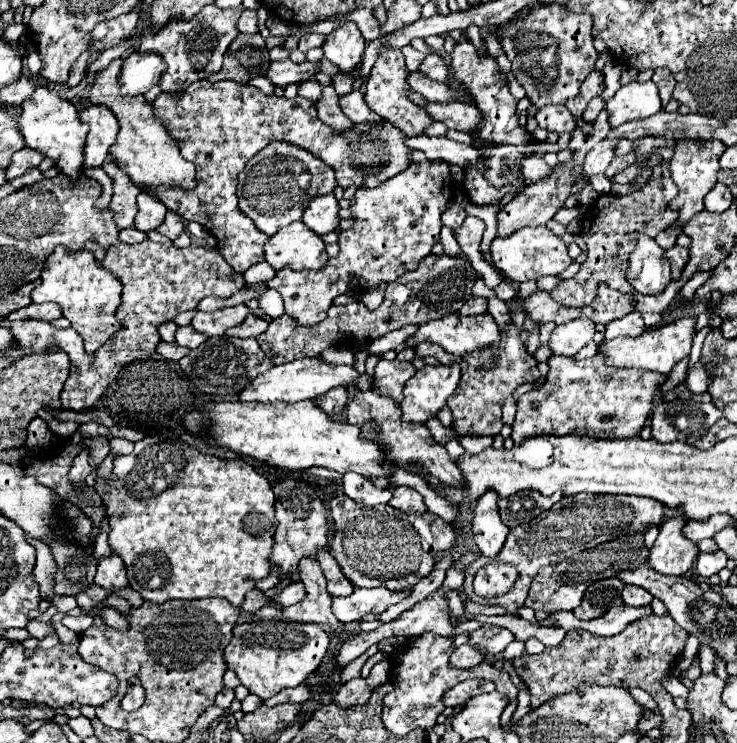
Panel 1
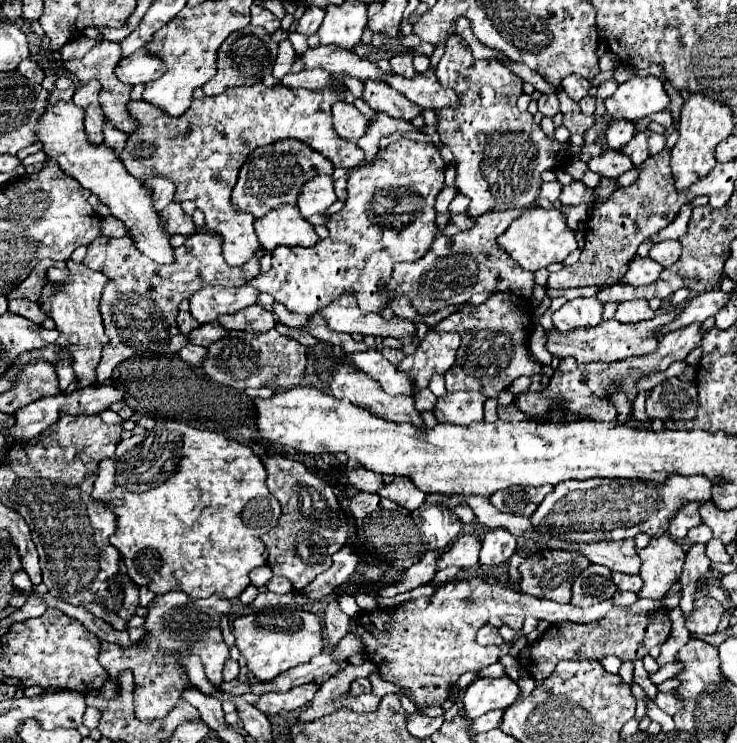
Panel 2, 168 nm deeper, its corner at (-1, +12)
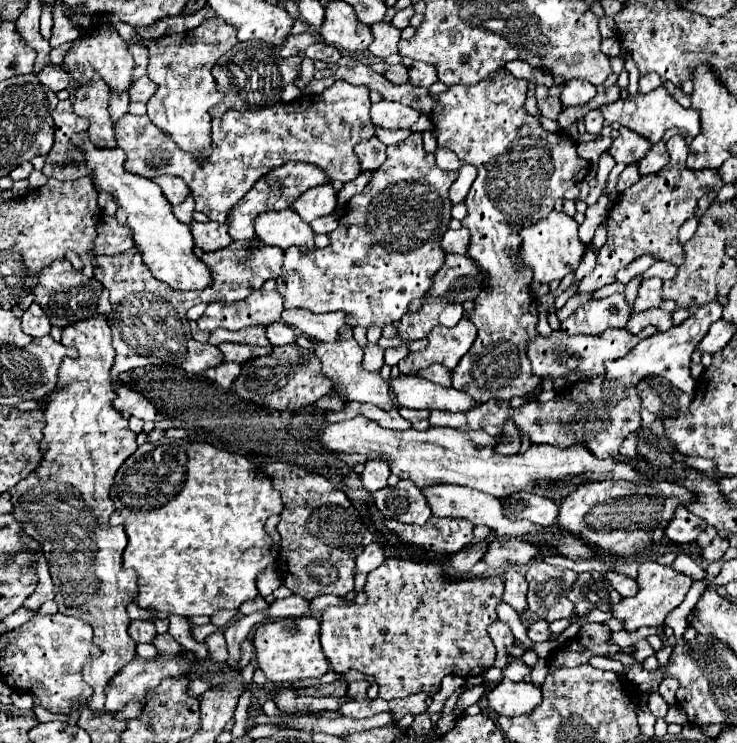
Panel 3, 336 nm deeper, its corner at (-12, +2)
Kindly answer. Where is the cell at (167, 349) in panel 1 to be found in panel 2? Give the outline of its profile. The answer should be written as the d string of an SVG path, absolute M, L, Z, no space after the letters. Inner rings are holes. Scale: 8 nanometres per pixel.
M187 344L185 348L179 350L179 356L181 356L181 360L185 360L191 366L201 366L205 360L205 352L207 352L207 348L203 348L203 346Z

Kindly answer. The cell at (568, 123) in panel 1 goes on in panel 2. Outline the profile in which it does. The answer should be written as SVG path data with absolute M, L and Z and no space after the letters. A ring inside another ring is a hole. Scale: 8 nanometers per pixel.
M541 94L537 104L539 104L539 112L543 116L555 116L559 112L559 100L555 94Z

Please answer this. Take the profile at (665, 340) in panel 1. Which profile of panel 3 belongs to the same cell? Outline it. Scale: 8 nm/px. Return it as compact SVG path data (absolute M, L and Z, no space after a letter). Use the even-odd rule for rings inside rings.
M654 326L648 330L642 330L640 334L630 334L628 330L608 330L598 336L586 336L586 334L576 334L568 336L562 330L552 332L548 338L536 336L534 342L528 342L528 358L532 362L532 372L540 378L566 378L568 382L574 382L576 376L602 376L606 372L604 362L608 360L618 360L624 358L640 340L646 336L656 334Z

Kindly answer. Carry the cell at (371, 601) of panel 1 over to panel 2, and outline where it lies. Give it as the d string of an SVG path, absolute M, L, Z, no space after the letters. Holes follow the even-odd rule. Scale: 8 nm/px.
M447 544L445 548L439 548L439 550L433 550L433 552L425 552L425 556L421 556L421 560L417 564L413 564L409 570L405 570L401 584L381 586L381 596L395 596L399 592L413 590L415 586L429 584L437 574L437 556L441 556L441 552L449 552L449 546L451 544Z

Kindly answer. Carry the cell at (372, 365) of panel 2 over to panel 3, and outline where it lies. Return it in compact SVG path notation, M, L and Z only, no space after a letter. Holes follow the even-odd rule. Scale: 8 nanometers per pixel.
M400 374L398 378L390 378L388 386L394 390L398 406L414 410L428 408L428 410L462 412L476 406L476 402L468 398L468 394L454 388L442 388L440 384L434 384L418 376Z

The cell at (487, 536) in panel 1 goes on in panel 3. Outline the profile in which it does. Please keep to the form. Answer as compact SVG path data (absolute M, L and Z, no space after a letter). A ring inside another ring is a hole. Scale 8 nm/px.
M516 570L504 572L504 602L508 602L518 614L522 614L526 608L526 590L528 584L520 572Z

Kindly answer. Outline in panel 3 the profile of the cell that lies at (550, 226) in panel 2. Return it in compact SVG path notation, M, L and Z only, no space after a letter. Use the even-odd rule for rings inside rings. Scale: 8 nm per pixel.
M550 212L544 220L536 222L530 228L524 228L520 232L522 244L520 244L520 258L522 262L534 272L536 282L552 282L562 280L566 274L576 272L586 246L578 238L578 224L574 218L570 218L564 212Z

